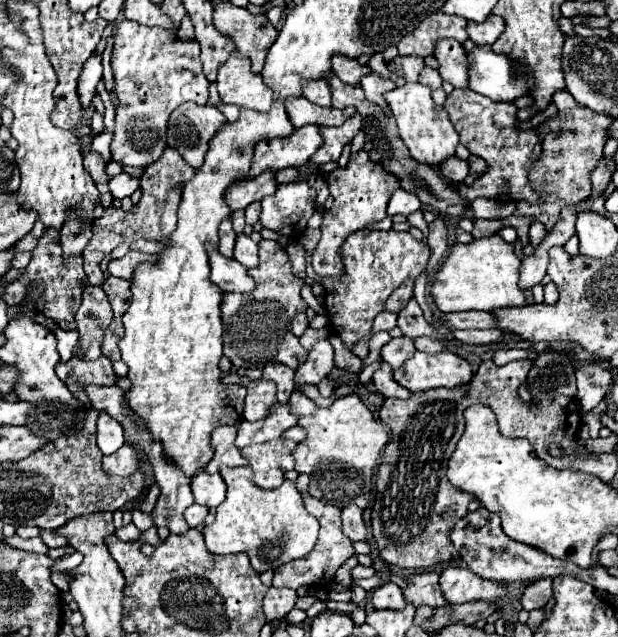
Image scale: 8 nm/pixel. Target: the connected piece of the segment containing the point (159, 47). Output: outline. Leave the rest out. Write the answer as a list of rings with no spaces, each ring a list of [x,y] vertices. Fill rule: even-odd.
[[[123,19],[115,33],[115,51],[111,59],[113,67],[113,95],[117,99],[115,127],[111,139],[111,159],[123,167],[139,167],[155,163],[167,149],[167,121],[175,107],[185,101],[195,101],[197,105],[207,105],[209,101],[209,81],[203,75],[199,61],[197,41],[181,41],[161,27],[139,27]]]

